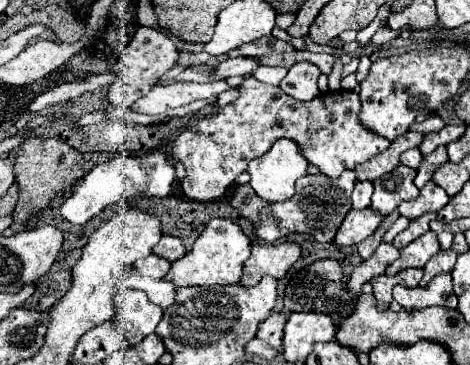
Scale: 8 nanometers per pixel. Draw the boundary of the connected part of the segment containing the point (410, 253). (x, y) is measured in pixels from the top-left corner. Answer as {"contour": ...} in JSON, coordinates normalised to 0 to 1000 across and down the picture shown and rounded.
{"contour":[[[911,633],[894,644],[885,660],[877,660],[872,671],[864,671],[860,682],[851,682],[851,704],[821,737],[821,748],[843,753],[847,742],[868,737],[868,732],[902,732],[906,715],[932,688],[936,688],[936,671],[932,671],[928,638]]]}

